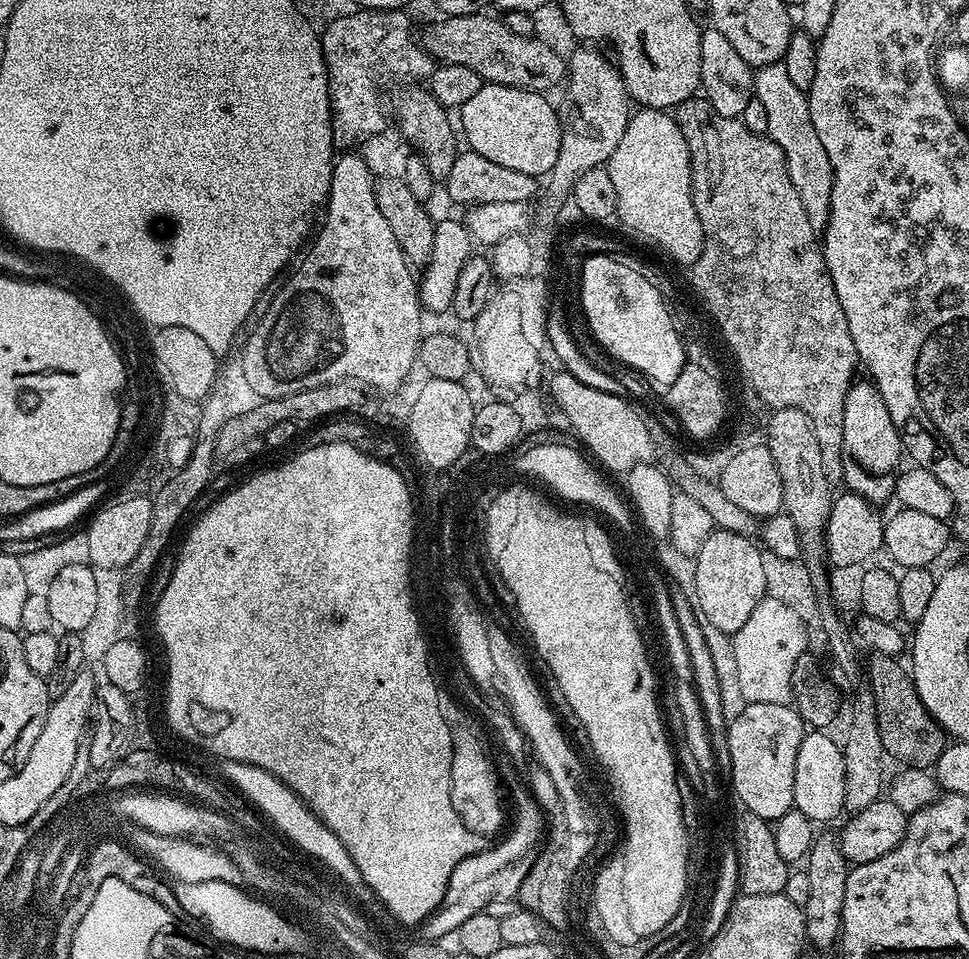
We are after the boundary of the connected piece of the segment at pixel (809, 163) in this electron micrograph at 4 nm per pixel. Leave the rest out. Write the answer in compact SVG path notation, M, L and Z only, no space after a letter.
M783 63L768 64L755 73L754 96L762 102L762 106L766 106L767 135L771 136L786 158L790 182L794 182L794 190L798 190L798 198L802 198L802 206L806 210L806 218L810 218L812 231L823 233L824 227L828 225L834 174L830 158L826 158L826 149L814 130L814 122L810 122L810 106L805 89L790 82L790 74L784 69Z

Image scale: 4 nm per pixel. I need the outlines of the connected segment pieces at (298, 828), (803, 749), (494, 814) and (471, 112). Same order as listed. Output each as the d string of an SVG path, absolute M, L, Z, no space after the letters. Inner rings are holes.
M234 761L231 767L228 767L228 772L233 780L236 780L237 791L243 795L250 794L260 802L259 811L261 813L269 812L269 816L266 816L267 823L271 824L277 832L284 828L284 831L281 832L282 835L288 832L288 836L292 836L292 840L296 840L296 844L304 844L304 848L308 848L308 852L316 852L316 856L324 856L324 860L328 860L328 864L332 864L332 868L336 868L336 872L340 872L340 876L344 876L344 880L348 880L348 884L352 884L352 888L360 888L362 874L358 870L358 866L354 866L354 858L350 858L346 846L342 846L342 842L338 842L336 835L281 780L274 778L274 774L262 770L256 764Z
M812 730L802 738L798 746L798 758L794 758L794 808L813 822L832 820L844 812L846 794L846 766L844 750L827 736L827 731Z
M466 730L453 735L451 754L451 802L463 825L472 833L490 838L502 826L504 814L496 770L479 738Z
M485 82L482 90L478 90L478 94L474 94L474 98L470 98L470 102L466 102L458 110L464 136L468 139L467 147L482 154L482 158L490 158L490 162L498 162L498 166L510 166L510 170L522 170L522 174L530 174L537 178L547 177L554 162L558 162L558 150L562 146L560 114L554 104L552 108L548 98L539 92L527 92L524 88Z

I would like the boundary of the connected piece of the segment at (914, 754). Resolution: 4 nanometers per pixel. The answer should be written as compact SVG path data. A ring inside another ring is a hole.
M871 653L866 660L866 684L872 687L870 699L876 707L878 734L889 757L901 760L901 765L910 768L931 769L946 746L946 733L926 710L922 698L918 698L912 673L894 656Z

